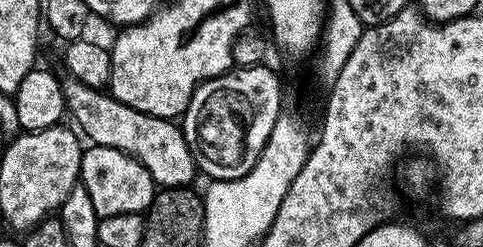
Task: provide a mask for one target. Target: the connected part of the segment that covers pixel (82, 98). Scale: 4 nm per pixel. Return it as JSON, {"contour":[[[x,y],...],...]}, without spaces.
{"contour":[[[71,77],[65,78],[63,84],[67,114],[76,118],[75,126],[89,144],[118,149],[134,157],[151,173],[153,181],[164,189],[187,188],[188,182],[198,175],[196,158],[192,155],[183,130],[173,120],[147,115],[130,105],[122,105],[122,101],[112,94],[82,85],[82,81]]]}

